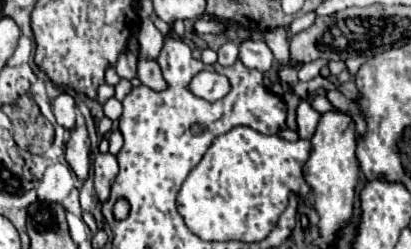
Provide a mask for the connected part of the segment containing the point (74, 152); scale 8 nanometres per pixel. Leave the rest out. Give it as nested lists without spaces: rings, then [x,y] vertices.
[[[77,126],[75,130],[71,130],[67,148],[65,148],[65,160],[69,162],[71,170],[77,174],[77,178],[81,182],[87,180],[89,174],[89,136],[87,136],[87,128],[85,126]]]

